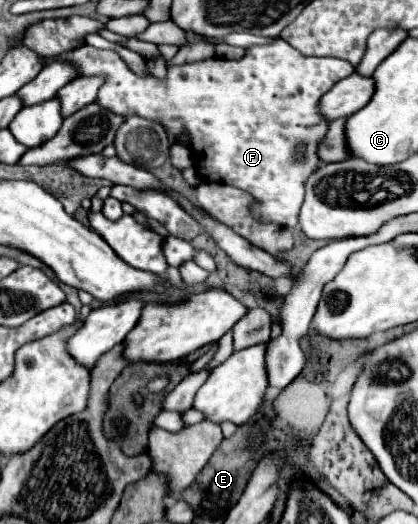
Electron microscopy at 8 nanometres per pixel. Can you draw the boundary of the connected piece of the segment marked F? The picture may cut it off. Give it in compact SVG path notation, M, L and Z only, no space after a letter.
M278 38L274 44L268 44L268 46L252 46L248 48L246 56L240 58L240 60L226 60L226 58L208 58L208 60L200 60L200 62L190 62L190 64L178 64L178 66L168 66L168 74L166 78L156 78L154 74L146 74L146 76L140 76L136 74L114 50L98 50L94 46L88 46L88 44L82 44L80 48L74 48L70 52L62 52L54 58L42 58L44 60L44 66L48 66L50 62L66 62L66 64L72 64L76 70L78 70L78 76L104 76L104 84L102 88L98 90L98 98L96 98L96 104L102 106L104 110L110 110L112 114L118 114L118 116L142 116L146 120L152 120L152 122L160 122L164 126L164 130L172 136L172 138L178 138L178 134L188 134L190 138L190 144L192 144L192 158L194 158L194 168L198 172L198 176L206 182L220 182L220 184L230 184L234 188L240 188L240 190L246 190L250 196L252 196L252 204L250 204L250 214L254 218L258 218L260 222L276 222L280 226L296 226L298 224L298 210L302 206L302 200L304 200L304 180L318 168L320 160L316 156L316 146L318 142L322 140L322 134L326 134L328 130L328 122L318 114L318 100L322 94L326 94L338 80L350 76L354 72L354 66L346 60L338 60L338 58L308 58L308 56L302 56L296 48L292 48L288 42L284 42L282 38Z

